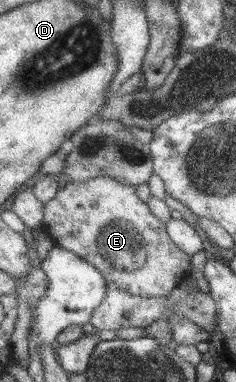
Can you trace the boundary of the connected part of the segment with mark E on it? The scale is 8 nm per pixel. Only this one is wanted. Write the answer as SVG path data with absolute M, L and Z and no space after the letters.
M94 176L94 178L88 178L84 182L67 182L64 188L59 189L56 195L48 202L43 203L43 220L42 227L43 231L48 234L52 242L64 250L73 252L76 256L79 256L82 260L85 260L88 264L91 264L94 268L98 269L100 275L104 279L108 288L116 288L124 292L128 292L132 296L142 296L142 298L158 298L158 296L166 296L172 288L178 286L178 282L182 280L184 276L187 276L190 268L190 255L178 250L176 245L172 243L168 233L166 233L165 223L158 220L149 210L148 205L145 202L141 202L136 195L136 190L134 186L129 186L130 184L122 184L122 182L116 182L114 178L110 176Z

